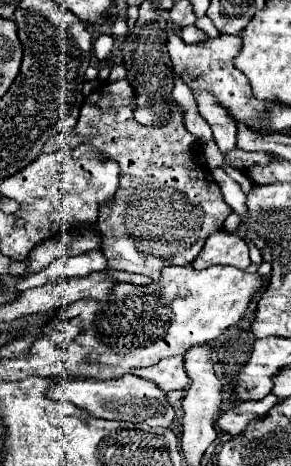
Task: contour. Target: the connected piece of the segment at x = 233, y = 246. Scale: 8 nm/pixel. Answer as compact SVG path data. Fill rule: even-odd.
M218 230L206 238L204 248L200 250L196 262L192 264L200 270L214 264L228 264L228 266L246 270L250 266L248 244L234 232Z

